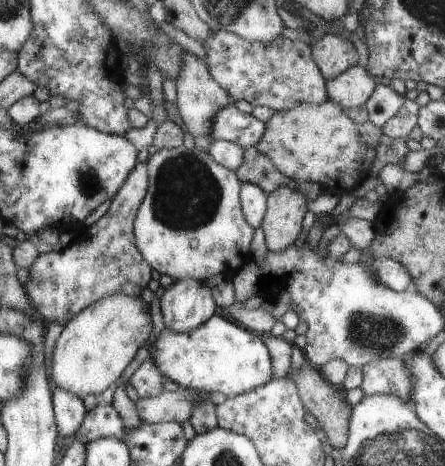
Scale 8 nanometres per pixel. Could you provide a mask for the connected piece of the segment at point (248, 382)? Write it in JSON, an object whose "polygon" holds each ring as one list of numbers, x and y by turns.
{"polygon":[[214,314,207,322,189,332,164,328,154,342,151,360,165,378,180,388,208,392,213,397,240,395,265,384,272,376,271,358,264,336]]}

